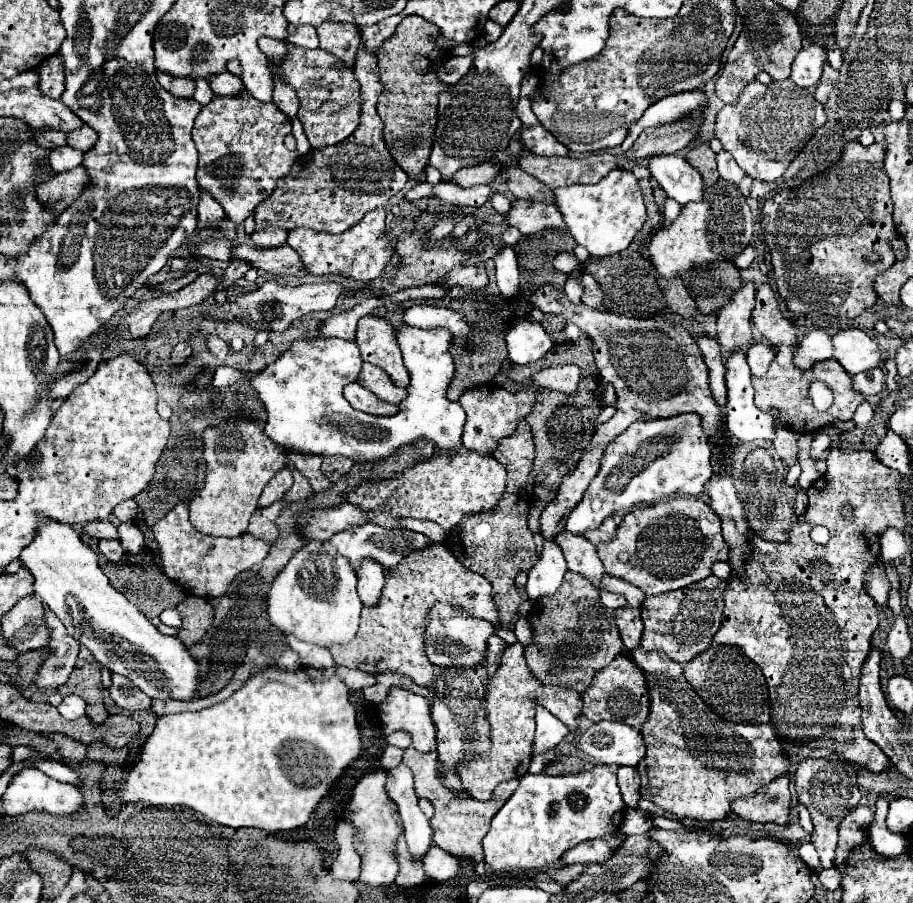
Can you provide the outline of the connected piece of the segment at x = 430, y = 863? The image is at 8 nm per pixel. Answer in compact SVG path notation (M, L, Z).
M431 846L425 855L423 869L425 869L425 873L427 873L429 879L445 881L445 879L451 879L451 877L457 875L459 861L457 861L457 857L445 853L438 846Z

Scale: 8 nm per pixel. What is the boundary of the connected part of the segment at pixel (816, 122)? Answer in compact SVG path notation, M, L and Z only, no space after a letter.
M791 79L771 81L763 85L751 81L731 105L717 113L715 137L721 141L737 165L759 181L777 181L805 143L813 137L817 127L827 123L823 105L807 89L799 89Z

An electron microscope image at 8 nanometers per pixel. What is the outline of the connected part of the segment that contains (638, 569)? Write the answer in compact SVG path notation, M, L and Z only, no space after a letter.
M681 497L627 513L615 541L597 545L597 555L613 577L629 581L645 595L659 595L709 577L715 561L729 561L729 545L721 535L721 517L705 501Z

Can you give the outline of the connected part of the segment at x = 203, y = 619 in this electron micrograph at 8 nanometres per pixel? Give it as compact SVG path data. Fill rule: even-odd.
M187 595L185 601L177 607L177 611L183 617L183 625L181 625L179 633L177 633L177 637L181 639L181 643L185 647L191 647L209 629L209 623L213 621L213 609L207 603L207 599L195 597L195 595Z

